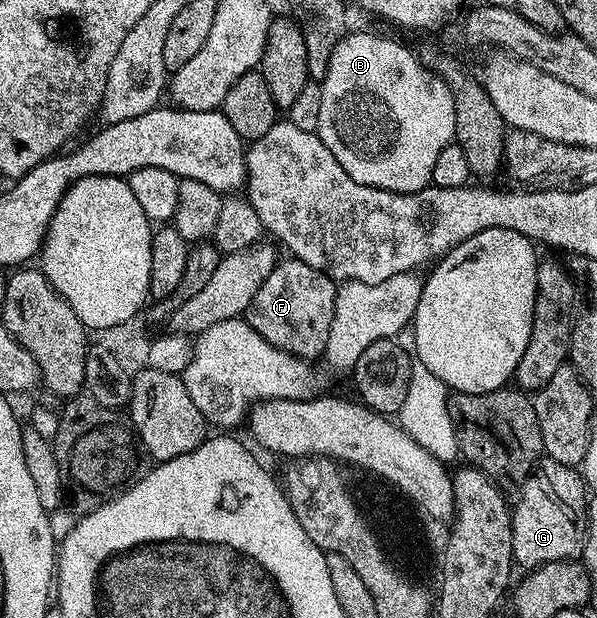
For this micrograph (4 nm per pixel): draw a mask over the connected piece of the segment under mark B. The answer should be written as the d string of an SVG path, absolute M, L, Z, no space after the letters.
M348 31L347 35L341 38L341 42L337 42L337 50L333 50L333 58L329 58L329 70L321 83L323 85L321 118L317 134L321 138L321 142L325 142L329 154L333 154L333 158L337 158L341 170L345 170L345 174L349 174L349 178L353 178L353 182L361 182L365 186L373 186L390 192L419 192L431 184L431 175L433 166L437 166L437 157L441 155L441 150L445 150L445 146L452 143L455 138L455 107L453 106L453 94L447 83L441 77L434 76L421 63L418 55L412 49L410 52L401 41L390 40L387 36L378 36L375 32Z

